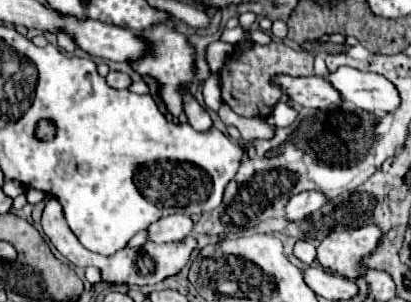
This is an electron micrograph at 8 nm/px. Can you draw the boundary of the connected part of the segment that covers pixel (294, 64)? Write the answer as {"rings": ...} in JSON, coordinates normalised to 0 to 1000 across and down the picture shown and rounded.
{"rings":[[[659,139],[650,152],[616,146],[596,172],[562,179],[533,232],[538,265],[538,325],[543,338],[577,371],[582,384],[630,384],[650,391],[664,377],[689,298],[659,278],[669,245],[703,245],[703,252],[757,252],[762,245],[762,179],[742,166],[713,166],[689,139]]]}

